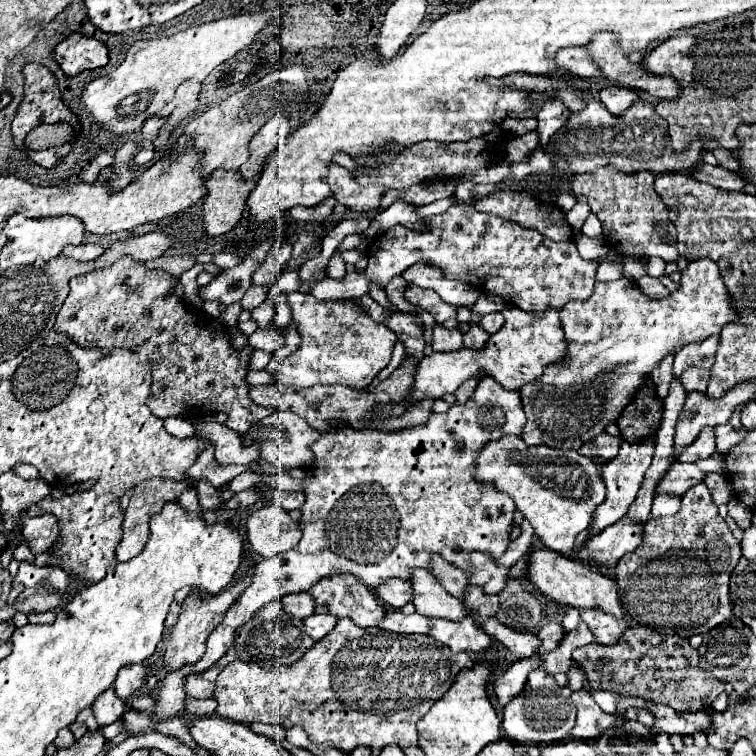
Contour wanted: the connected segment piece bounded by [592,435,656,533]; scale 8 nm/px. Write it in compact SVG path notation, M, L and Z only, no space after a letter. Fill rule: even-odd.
M656 435L644 437L644 439L636 441L636 443L624 441L620 445L620 453L616 455L616 459L612 459L612 461L606 463L606 467L602 471L604 485L606 485L606 499L594 511L594 517L592 517L592 533L602 531L604 527L620 521L626 515L628 507L636 499L636 493L638 493L638 489L640 489L640 485L644 481L646 469L650 467L650 461L652 461L652 455L654 455L654 447L656 447Z

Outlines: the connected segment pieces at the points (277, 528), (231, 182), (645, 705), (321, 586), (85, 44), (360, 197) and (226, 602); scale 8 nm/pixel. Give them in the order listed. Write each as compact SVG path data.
M278 503L254 511L246 529L250 547L262 557L280 555L300 541L298 523L290 519L284 507Z
M214 171L206 179L202 227L208 237L224 235L236 227L256 183L256 179L242 179L238 171Z
M620 697L616 713L626 713L630 707L634 709L646 709L656 717L656 723L650 729L664 731L664 733L676 733L676 735L692 735L696 731L706 731L710 727L710 715L712 709L702 709L696 713L676 713L672 707L644 701L642 697Z
M352 573L348 575L330 575L320 579L310 587L310 595L314 597L314 613L330 613L334 617L350 617L360 627L374 627L376 619L384 615L384 607L378 601L376 593L358 581Z
M72 33L54 47L52 59L60 65L64 75L78 75L84 69L104 67L108 63L108 49L98 39Z
M332 165L330 172L325 178L333 191L334 198L346 205L350 210L359 213L372 213L380 205L380 197L386 191L382 186L370 185L360 187L352 176L352 173L346 173L346 169Z
M240 579L238 583L220 591L220 595L188 597L182 603L178 621L170 629L170 635L166 637L166 649L164 649L164 669L166 671L178 671L186 665L200 661L200 655L204 655L204 639L208 637L208 631L212 631L212 627L220 623L220 617L224 617L224 611L228 611L228 607L232 605L232 599L240 593L240 587L244 587L244 583L248 583L248 579Z

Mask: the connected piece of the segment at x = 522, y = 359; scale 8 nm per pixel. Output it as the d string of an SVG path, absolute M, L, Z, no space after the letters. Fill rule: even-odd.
M506 305L500 313L506 321L498 333L490 335L482 349L462 347L458 351L432 353L430 357L422 359L416 371L414 399L440 399L444 393L454 393L464 381L474 379L480 373L496 379L504 389L522 389L524 385L540 379L548 365L564 361L568 355L568 343L558 309L548 307L542 315L534 315L522 311L520 307Z

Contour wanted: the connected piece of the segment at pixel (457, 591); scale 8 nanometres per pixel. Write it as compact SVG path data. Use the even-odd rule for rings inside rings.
M432 555L430 563L432 565L428 567L428 571L432 571L440 579L440 585L444 585L446 591L450 591L454 597L460 597L468 585L468 581L464 579L464 571L448 565L448 561L440 559L440 555Z

